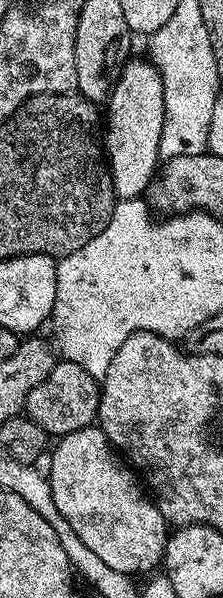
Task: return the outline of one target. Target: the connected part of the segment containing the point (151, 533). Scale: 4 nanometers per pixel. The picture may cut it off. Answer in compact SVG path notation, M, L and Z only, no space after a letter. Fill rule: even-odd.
M92 425L77 429L62 436L51 451L53 469L50 473L53 501L61 512L61 517L69 521L78 537L105 561L106 565L124 574L139 577L142 571L154 572L162 564L163 553L167 549L169 524L167 518L159 512L152 496L145 490L144 484L137 478L136 472L121 458L112 447L109 437L102 427Z

